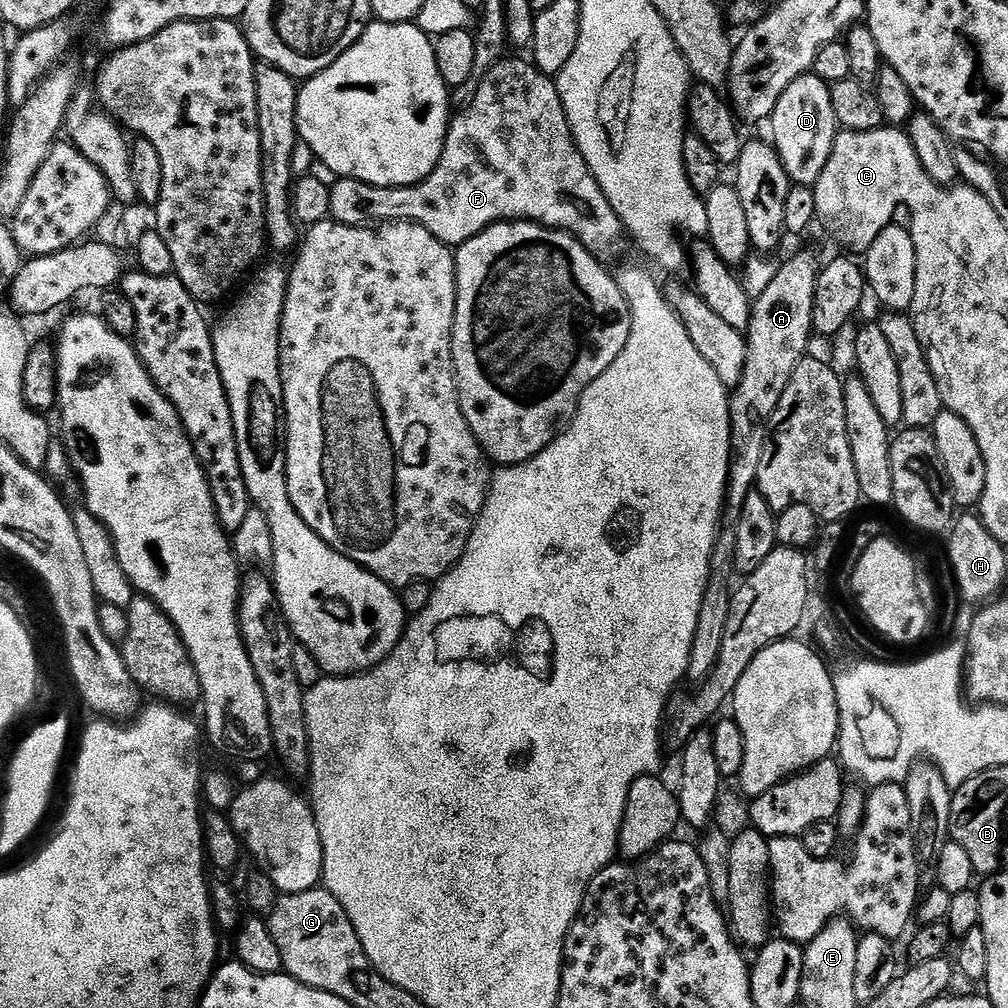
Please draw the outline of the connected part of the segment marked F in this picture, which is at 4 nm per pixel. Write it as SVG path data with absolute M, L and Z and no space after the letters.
M501 59L483 73L484 81L472 105L451 117L436 169L421 184L411 184L409 188L379 188L361 180L337 179L328 192L331 219L355 228L365 227L369 222L421 224L434 238L449 246L464 244L494 224L531 222L568 233L601 262L618 259L626 244L625 228L575 144L555 79L537 70L535 63L527 59L508 59Z

